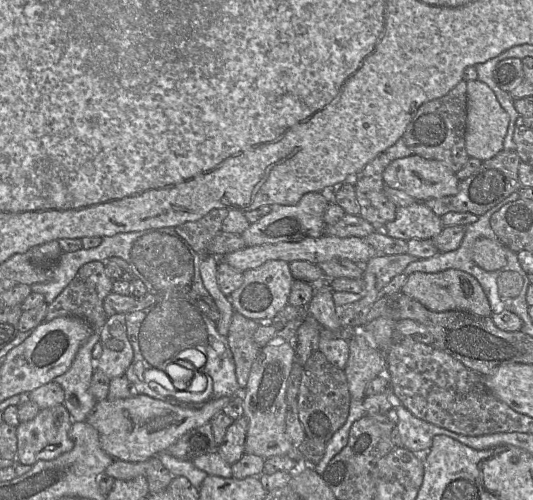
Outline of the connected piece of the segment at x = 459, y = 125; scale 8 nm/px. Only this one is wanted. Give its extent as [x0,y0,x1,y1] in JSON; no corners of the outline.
[402,79,469,173]

